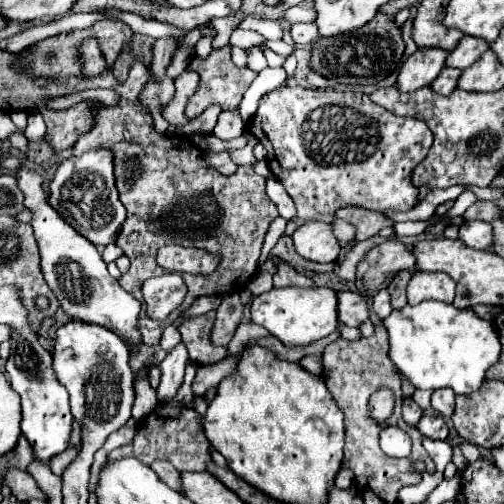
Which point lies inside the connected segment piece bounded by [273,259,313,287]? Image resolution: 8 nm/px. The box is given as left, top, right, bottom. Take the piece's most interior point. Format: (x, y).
(285, 275)

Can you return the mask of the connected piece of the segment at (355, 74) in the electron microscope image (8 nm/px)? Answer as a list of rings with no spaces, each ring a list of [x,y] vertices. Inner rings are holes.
[[[377,13],[373,21],[365,27],[331,37],[331,39],[317,39],[311,53],[311,67],[327,77],[331,83],[341,85],[373,85],[387,75],[391,75],[403,57],[405,43],[401,37],[401,27],[395,23],[395,17],[387,13]]]

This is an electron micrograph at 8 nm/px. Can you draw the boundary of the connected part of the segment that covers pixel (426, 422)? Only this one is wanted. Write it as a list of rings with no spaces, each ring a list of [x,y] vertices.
[[[423,415],[417,429],[425,437],[431,437],[431,439],[447,439],[447,435],[449,435],[449,427],[447,427],[445,419],[439,415]]]

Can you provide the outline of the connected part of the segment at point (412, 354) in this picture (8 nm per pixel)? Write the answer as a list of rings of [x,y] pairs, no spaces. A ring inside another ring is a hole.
[[[423,301],[415,307],[393,311],[383,323],[389,331],[391,361],[417,389],[449,387],[455,395],[473,393],[483,385],[487,369],[501,355],[493,321],[485,321],[473,309],[457,309],[451,303]]]

